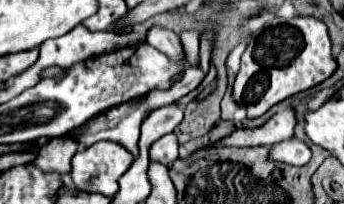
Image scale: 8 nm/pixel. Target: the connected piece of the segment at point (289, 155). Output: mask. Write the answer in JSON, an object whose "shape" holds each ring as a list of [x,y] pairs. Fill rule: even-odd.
{"shape":[[[287,139],[271,147],[271,159],[285,161],[289,165],[305,165],[311,159],[311,151],[303,141]]]}

